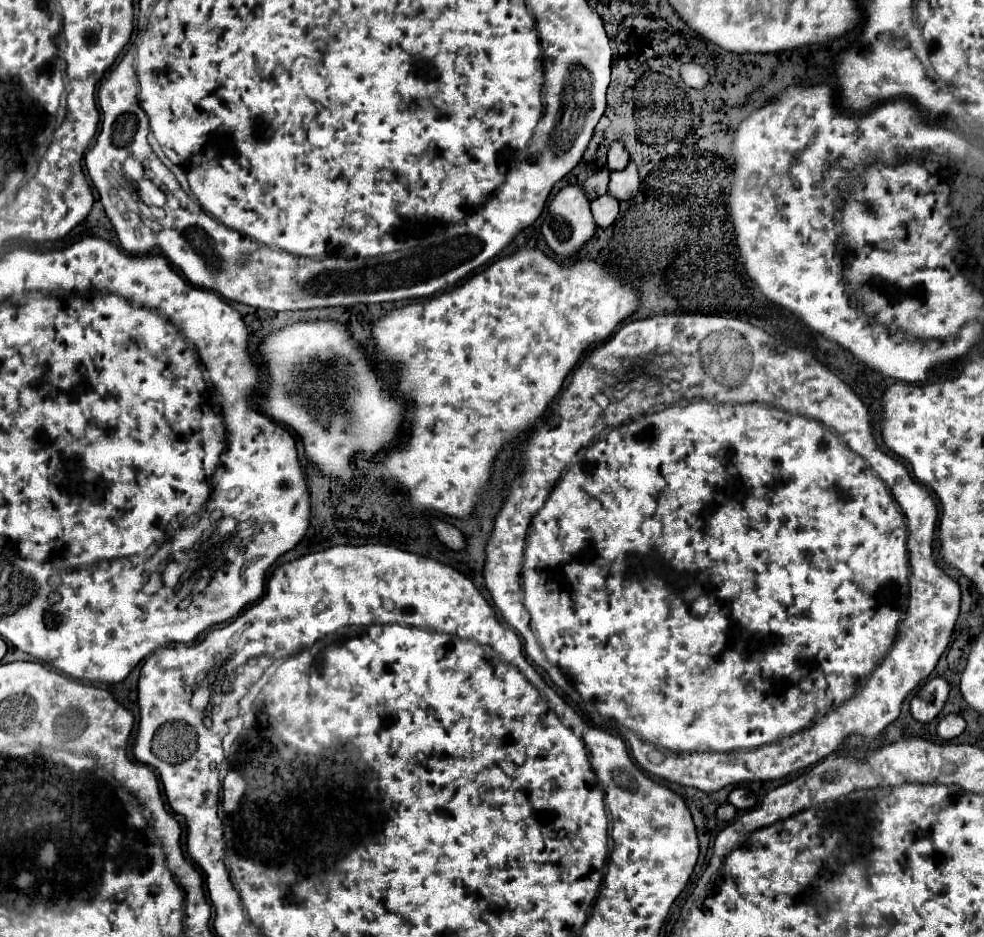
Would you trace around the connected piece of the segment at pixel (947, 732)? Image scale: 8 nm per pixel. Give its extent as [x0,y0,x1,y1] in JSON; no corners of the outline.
[938,713,966,741]

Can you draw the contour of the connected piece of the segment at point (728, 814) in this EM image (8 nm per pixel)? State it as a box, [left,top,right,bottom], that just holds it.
[716,803,738,821]

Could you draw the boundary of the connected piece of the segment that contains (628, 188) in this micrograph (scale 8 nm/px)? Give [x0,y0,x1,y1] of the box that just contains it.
[610,161,640,201]

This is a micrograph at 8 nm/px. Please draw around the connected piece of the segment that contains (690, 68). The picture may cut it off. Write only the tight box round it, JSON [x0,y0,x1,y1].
[680,63,710,89]

